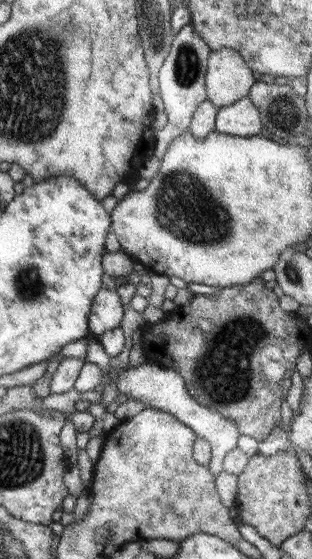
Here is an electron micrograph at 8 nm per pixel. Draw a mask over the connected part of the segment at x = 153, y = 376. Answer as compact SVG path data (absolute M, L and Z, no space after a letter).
M115 360L111 364L112 369L105 375L99 366L86 362L77 377L74 389L78 393L88 393L94 391L98 386L114 384L116 385L118 396L127 395L130 400L140 401L146 408L151 407L152 409L165 411L173 415L180 423L192 429L194 435L209 441L213 455L207 467L215 477L222 473L224 459L232 449L237 447L236 441L238 441L240 436L238 428L229 419L192 401L192 398L186 392L186 384L184 384L182 377L178 375L178 372L165 367L161 361L151 364L146 360L142 365L136 365L136 367L129 366L128 369L122 369L120 366L116 373L113 371L116 365Z

